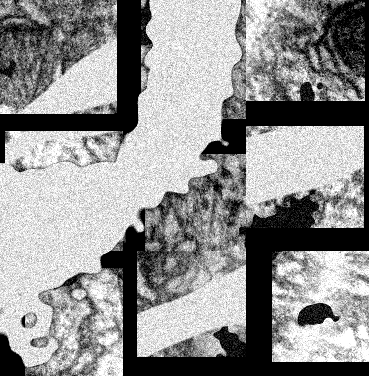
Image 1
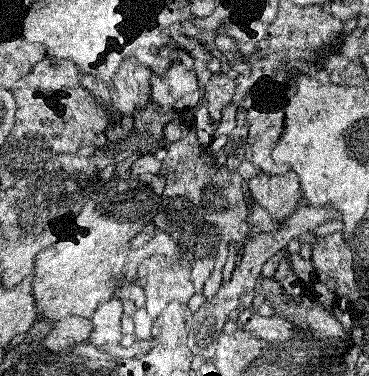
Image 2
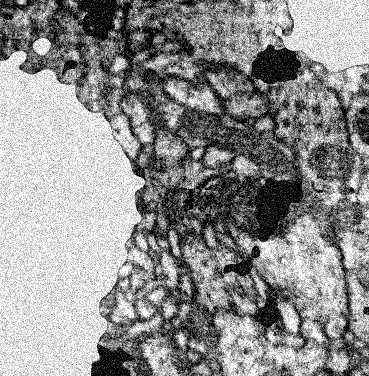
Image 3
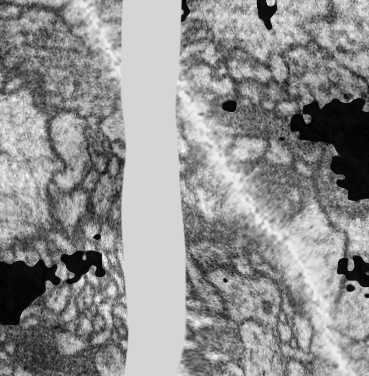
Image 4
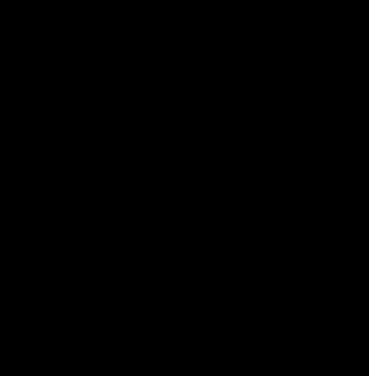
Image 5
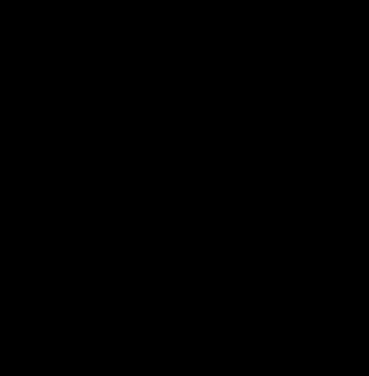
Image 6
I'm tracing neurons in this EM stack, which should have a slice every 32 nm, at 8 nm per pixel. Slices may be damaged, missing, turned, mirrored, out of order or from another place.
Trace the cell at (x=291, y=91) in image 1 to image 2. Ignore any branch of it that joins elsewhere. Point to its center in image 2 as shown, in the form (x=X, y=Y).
(x=158, y=280)

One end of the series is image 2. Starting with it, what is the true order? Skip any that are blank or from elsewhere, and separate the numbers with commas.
2, 4, 3, 1

